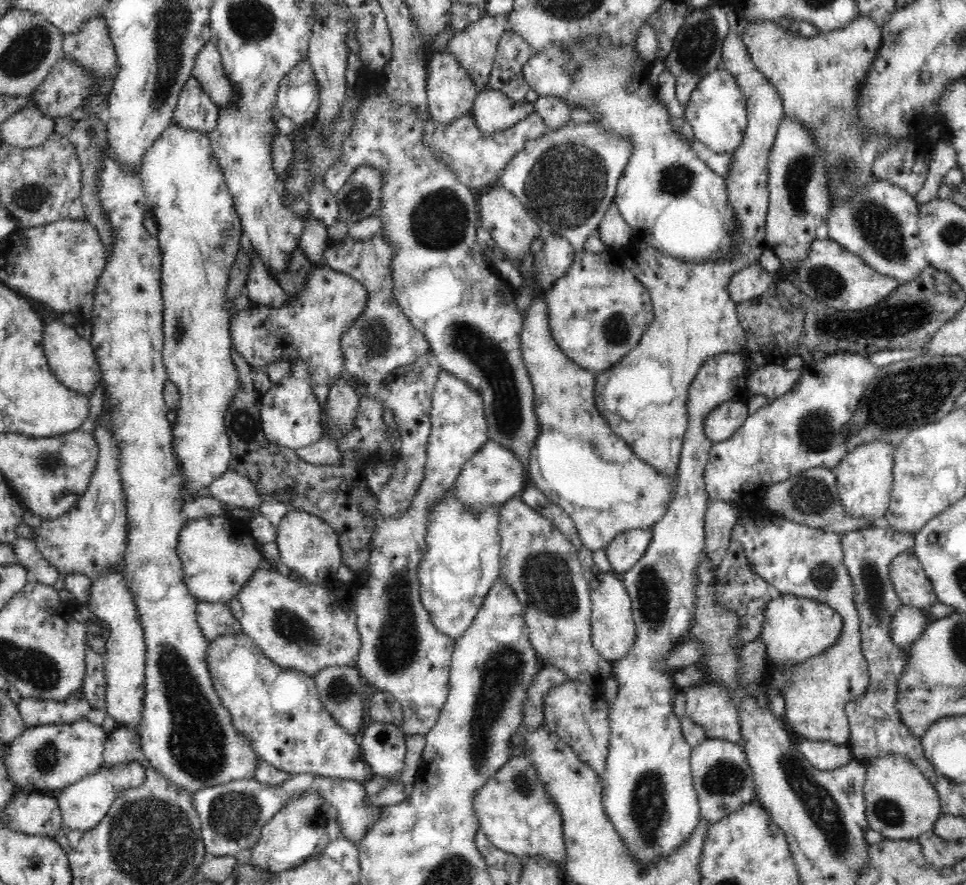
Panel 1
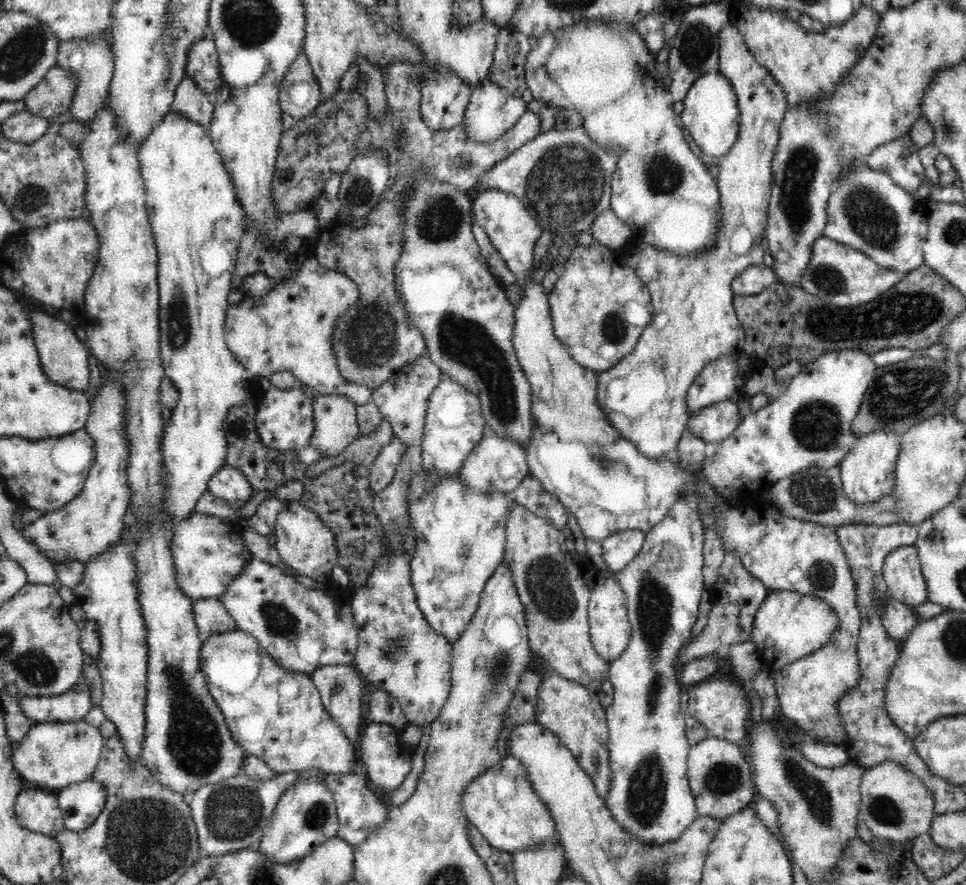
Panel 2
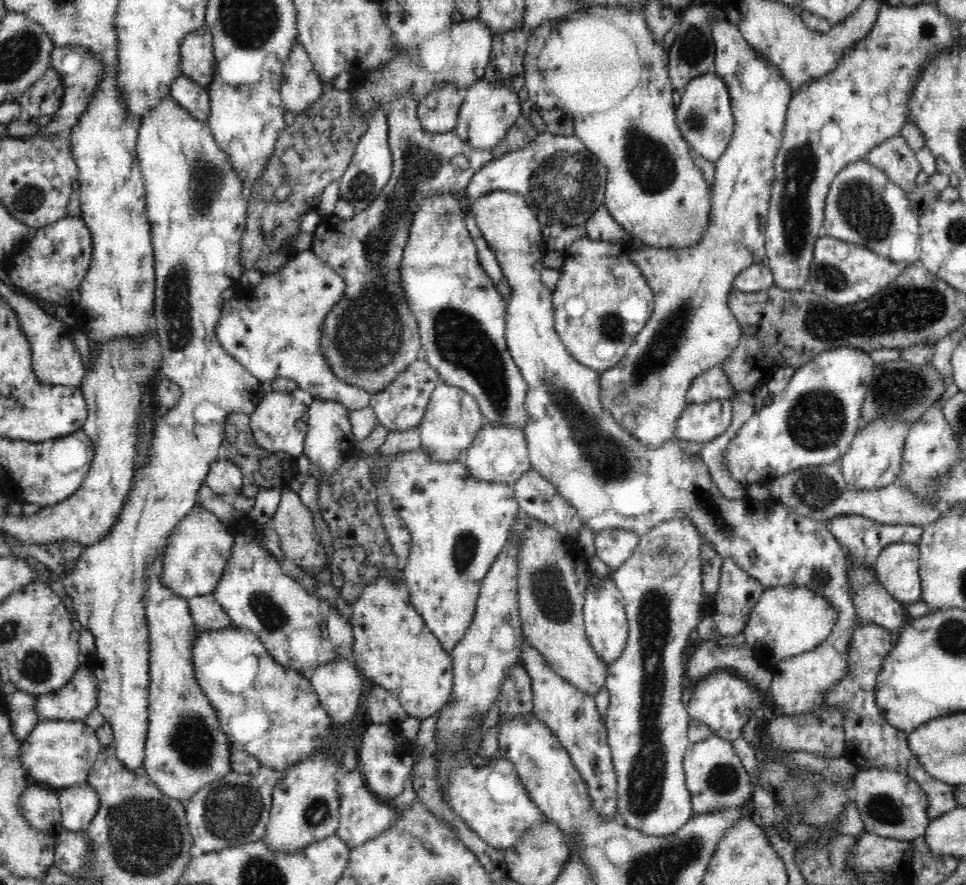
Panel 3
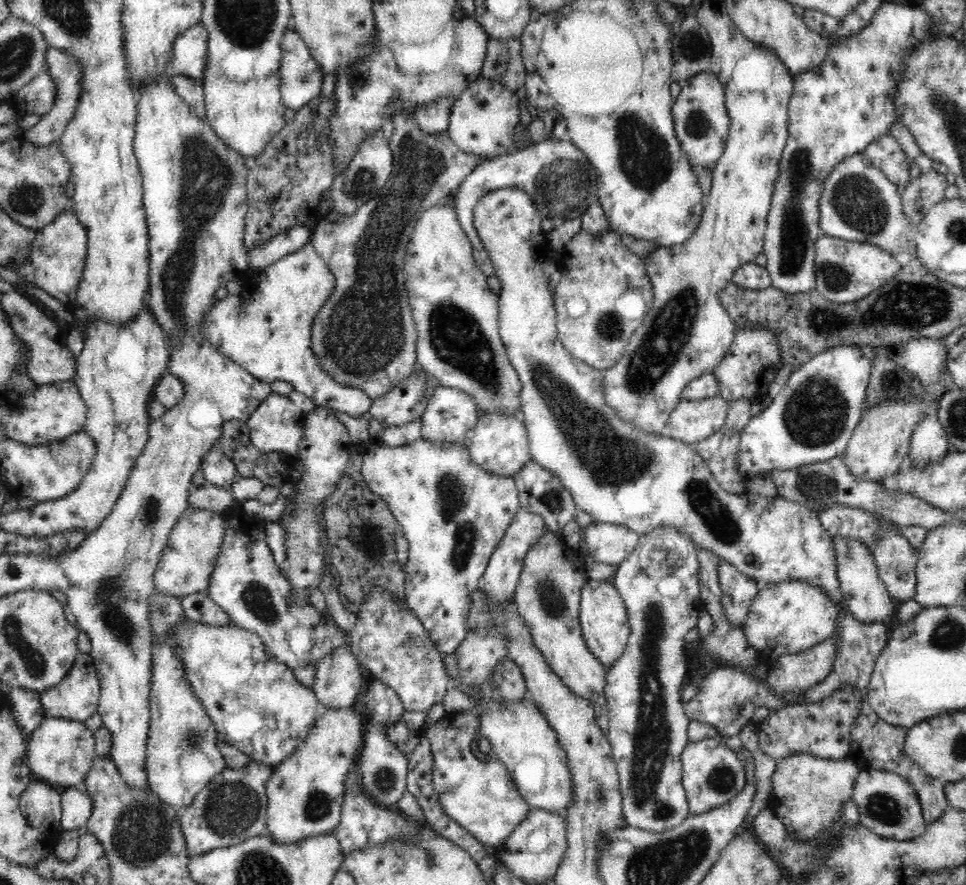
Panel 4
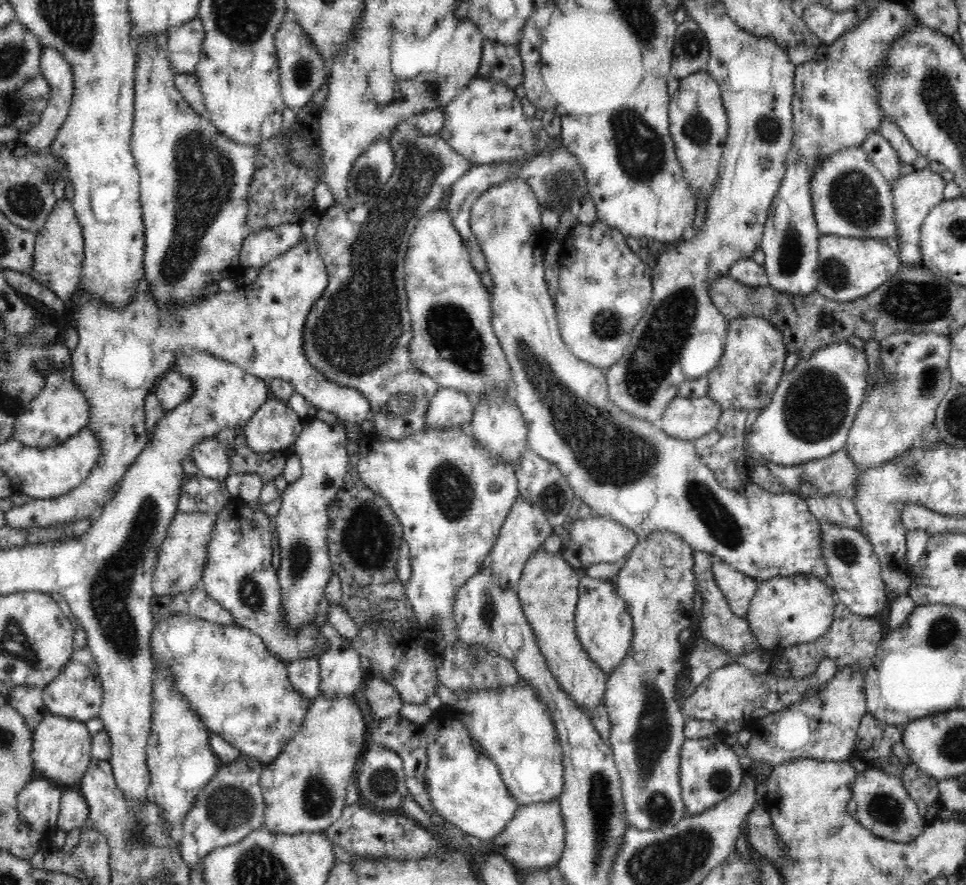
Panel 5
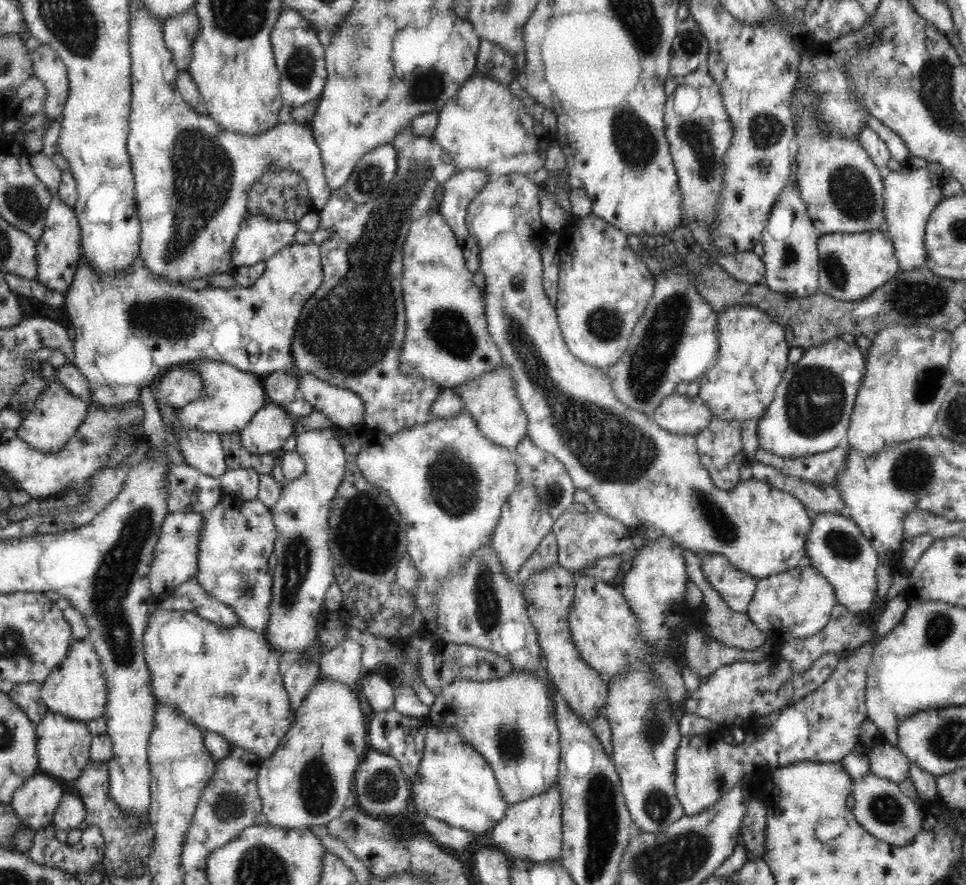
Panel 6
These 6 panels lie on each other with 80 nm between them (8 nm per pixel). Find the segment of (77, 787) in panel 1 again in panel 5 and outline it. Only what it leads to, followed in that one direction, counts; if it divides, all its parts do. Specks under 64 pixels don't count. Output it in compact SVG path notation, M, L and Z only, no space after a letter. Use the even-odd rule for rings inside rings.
M79 789L64 792L61 798L61 807L58 813L58 828L70 831L84 824L89 815L89 806Z

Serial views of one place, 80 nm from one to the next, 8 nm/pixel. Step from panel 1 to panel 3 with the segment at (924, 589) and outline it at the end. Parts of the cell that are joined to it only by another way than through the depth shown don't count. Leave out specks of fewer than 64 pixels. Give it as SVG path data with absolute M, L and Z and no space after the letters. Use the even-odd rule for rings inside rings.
M918 544L886 545L875 560L875 573L886 590L901 603L907 605L921 600Z

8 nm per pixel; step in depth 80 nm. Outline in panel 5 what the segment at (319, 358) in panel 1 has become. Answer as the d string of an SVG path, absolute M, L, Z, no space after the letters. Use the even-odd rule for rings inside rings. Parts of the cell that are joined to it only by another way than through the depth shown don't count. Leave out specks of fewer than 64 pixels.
M312 214L302 221L300 229L306 239L262 267L257 280L252 282L250 287L241 285L237 291L219 292L213 289L209 294L198 297L198 302L175 304L173 300L170 300L172 304L161 304L158 299L154 299L152 289L145 281L130 299L130 304L126 304L124 308L103 304L100 299L94 299L92 295L88 295L87 299L82 297L77 306L76 293L74 293L71 298L72 312L79 341L71 353L73 381L90 405L88 425L94 431L94 435L100 439L102 452L98 456L98 464L92 468L90 476L82 484L65 495L53 499L32 499L22 506L13 506L5 512L6 525L24 529L26 527L46 528L56 526L56 524L70 524L74 520L84 520L84 518L90 518L93 522L98 520L102 516L103 508L112 501L128 467L134 464L142 449L149 443L144 422L146 395L153 392L156 378L162 378L166 372L169 372L174 365L174 360L186 352L194 352L194 350L207 352L238 365L244 369L244 372L264 380L267 384L273 379L286 380L294 386L296 393L301 394L317 409L334 413L341 422L345 420L345 422L364 425L371 412L371 406L366 397L358 390L328 381L322 373L318 372L318 369L309 363L303 349L303 330L308 314L318 302L318 297L325 293L328 280L330 280L315 238L319 220L319 215Z

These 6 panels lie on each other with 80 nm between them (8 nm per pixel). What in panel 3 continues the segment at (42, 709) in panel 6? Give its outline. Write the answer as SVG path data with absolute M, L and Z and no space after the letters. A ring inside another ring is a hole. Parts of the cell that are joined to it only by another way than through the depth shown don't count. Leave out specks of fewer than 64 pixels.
M16 689L14 693L5 695L4 699L6 699L8 718L15 736L19 742L26 741L40 722L38 711L34 707L37 696Z

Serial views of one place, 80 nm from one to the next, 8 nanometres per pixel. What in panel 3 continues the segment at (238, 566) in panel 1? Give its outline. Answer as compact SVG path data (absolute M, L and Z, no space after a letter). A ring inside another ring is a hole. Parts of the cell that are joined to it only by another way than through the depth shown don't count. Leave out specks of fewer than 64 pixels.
M197 502L195 507L170 533L163 551L161 583L184 599L213 594L233 549L234 537L232 531L232 525L227 525L216 514L208 511Z

